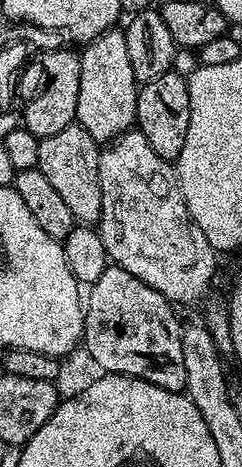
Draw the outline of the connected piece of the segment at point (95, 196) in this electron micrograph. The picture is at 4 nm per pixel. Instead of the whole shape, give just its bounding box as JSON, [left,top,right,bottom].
[37,124,101,226]

